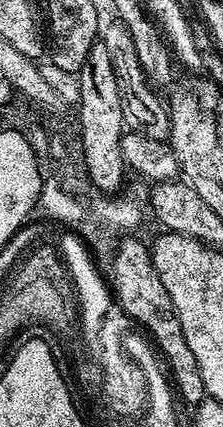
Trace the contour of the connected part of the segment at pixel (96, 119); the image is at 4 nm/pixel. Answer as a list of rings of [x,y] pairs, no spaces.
[[[97,43],[86,55],[86,63],[80,68],[80,125],[78,132],[84,144],[84,168],[87,180],[92,181],[100,193],[112,195],[124,181],[126,166],[122,153],[122,140],[126,134],[124,124],[125,98],[120,92],[120,83],[116,79],[116,62],[110,59],[110,51],[106,51],[103,43]]]

